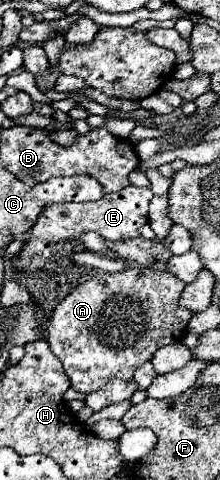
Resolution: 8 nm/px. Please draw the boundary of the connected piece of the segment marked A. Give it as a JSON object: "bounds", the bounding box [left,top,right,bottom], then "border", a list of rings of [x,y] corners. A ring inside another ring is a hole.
{"bounds":[46,267,195,393],"border":[[[127,267],[121,273],[101,273],[85,283],[77,285],[51,313],[46,328],[50,349],[63,363],[63,369],[75,391],[91,393],[103,389],[111,377],[133,379],[137,367],[151,361],[155,351],[163,345],[181,341],[187,333],[187,323],[195,315],[193,311],[179,307],[179,295],[185,283],[165,271],[153,271],[143,267]]]}

